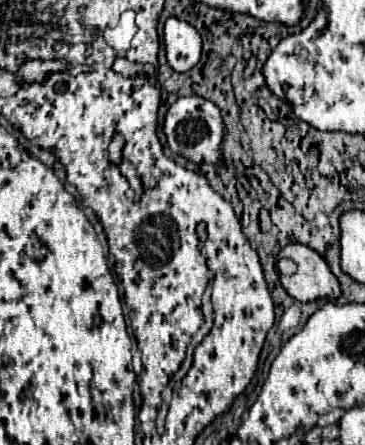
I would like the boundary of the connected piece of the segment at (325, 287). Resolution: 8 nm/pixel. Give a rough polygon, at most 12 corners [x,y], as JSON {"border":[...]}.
{"border":[[293,242],[279,256],[297,264],[281,284],[297,302],[339,298],[327,262]]}

